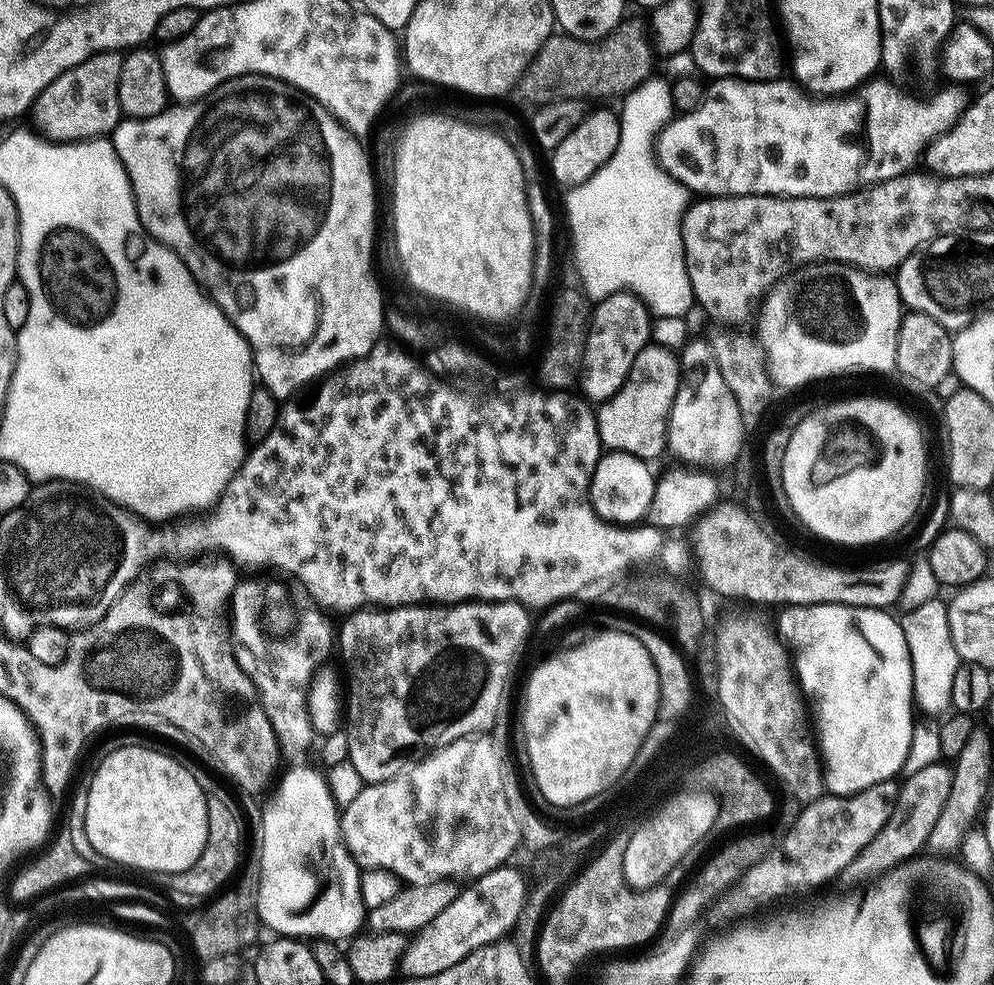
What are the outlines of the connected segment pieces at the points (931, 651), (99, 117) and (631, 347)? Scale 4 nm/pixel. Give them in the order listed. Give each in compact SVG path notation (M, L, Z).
M937 598L904 612L900 625L911 654L913 701L919 709L926 711L924 713L934 716L938 710L949 707L954 674L962 662L950 638L947 603Z
M119 51L99 52L54 78L34 105L36 120L45 128L43 131L53 132L48 134L56 138L100 138L115 132L122 119L118 78L123 61L124 56Z
M627 290L615 292L599 301L592 309L592 321L588 324L588 334L584 337L584 366L580 370L579 387L584 387L583 395L592 402L603 402L613 396L626 382L634 358L653 339L653 313L647 304Z

